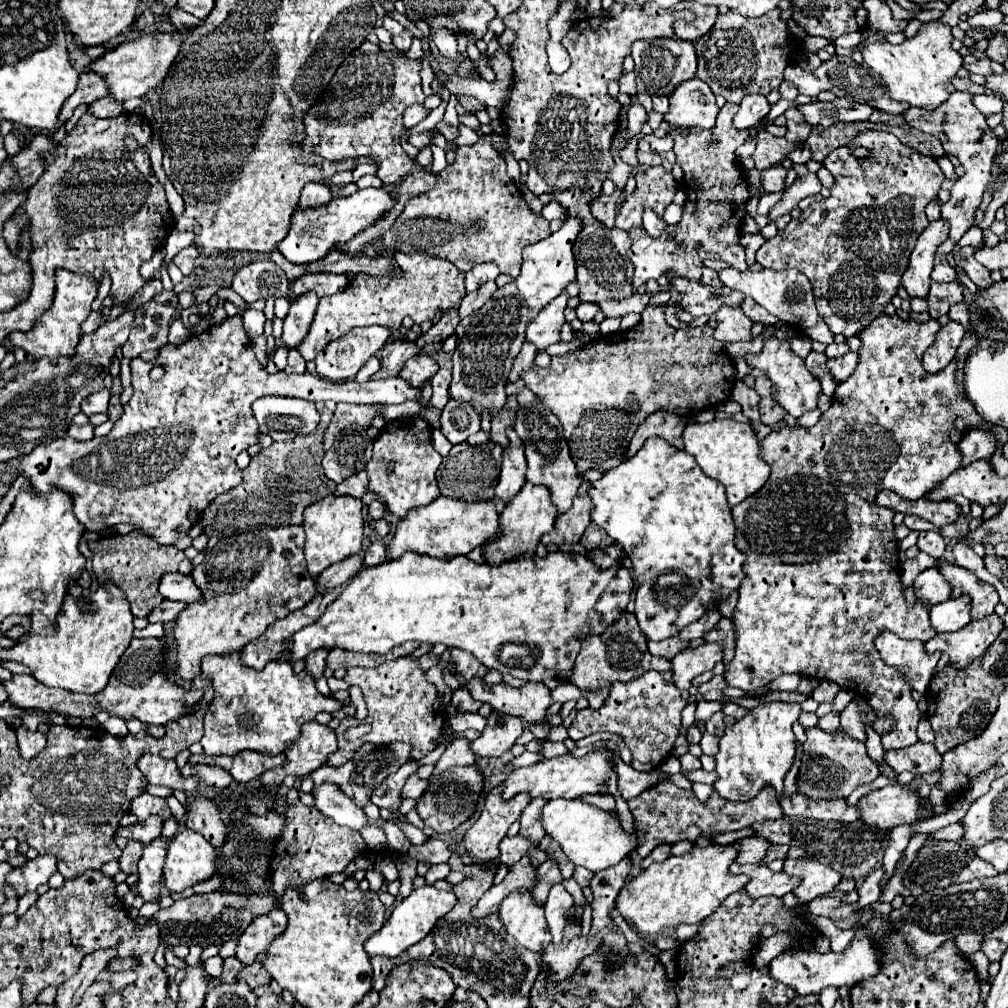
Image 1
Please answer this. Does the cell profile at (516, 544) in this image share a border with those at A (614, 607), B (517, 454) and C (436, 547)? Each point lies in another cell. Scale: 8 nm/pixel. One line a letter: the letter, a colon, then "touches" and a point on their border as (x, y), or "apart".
A: touches (508, 560)
B: touches (516, 494)
C: touches (497, 531)

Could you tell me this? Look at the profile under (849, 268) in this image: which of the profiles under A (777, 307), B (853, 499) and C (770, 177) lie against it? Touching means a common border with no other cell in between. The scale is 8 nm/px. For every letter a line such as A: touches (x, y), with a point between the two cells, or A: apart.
A: touches (812, 293)
B: touches (870, 322)
C: apart

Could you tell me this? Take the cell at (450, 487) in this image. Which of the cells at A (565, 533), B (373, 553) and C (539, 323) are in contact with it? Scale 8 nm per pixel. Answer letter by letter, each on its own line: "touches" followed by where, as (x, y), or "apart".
A: apart
B: apart
C: apart

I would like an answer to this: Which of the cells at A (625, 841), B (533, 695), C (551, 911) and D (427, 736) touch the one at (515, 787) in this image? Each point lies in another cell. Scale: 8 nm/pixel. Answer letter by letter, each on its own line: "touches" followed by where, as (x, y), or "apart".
A: touches (621, 824)
B: apart
C: apart
D: apart

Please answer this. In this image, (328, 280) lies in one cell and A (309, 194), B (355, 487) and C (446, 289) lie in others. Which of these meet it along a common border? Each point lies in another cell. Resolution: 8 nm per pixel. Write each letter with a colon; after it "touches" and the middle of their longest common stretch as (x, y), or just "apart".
A: apart
B: apart
C: touches (338, 292)

